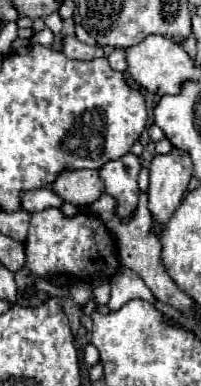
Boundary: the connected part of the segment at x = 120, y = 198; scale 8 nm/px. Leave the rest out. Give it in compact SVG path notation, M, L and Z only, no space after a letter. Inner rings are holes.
M125 154L117 160L105 162L99 168L99 176L105 186L105 194L117 200L115 216L119 220L135 216L137 210L137 172L139 172L139 158L135 154Z

